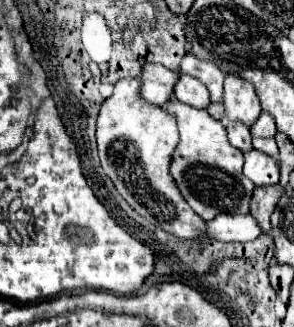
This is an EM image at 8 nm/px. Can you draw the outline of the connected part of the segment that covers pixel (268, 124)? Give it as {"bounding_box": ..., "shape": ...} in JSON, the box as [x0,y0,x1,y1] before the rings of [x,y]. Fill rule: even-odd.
{"bounding_box":[250,114,278,138],"shape":[[[262,114],[258,118],[258,122],[254,126],[250,126],[250,132],[254,138],[274,138],[278,130],[274,126],[274,120],[268,114]]]}

